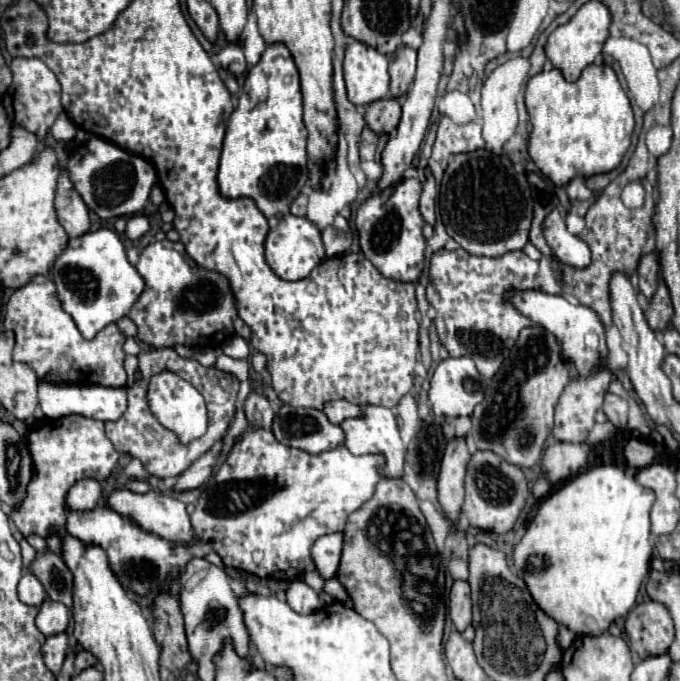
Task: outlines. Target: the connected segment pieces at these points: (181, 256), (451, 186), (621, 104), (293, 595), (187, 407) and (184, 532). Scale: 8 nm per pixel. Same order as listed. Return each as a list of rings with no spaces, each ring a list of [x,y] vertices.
[[[151,242],[147,244],[141,254],[139,262],[135,264],[137,272],[145,280],[145,290],[133,304],[131,312],[127,314],[135,326],[137,326],[137,338],[149,346],[165,348],[175,344],[185,344],[189,348],[209,348],[209,346],[221,346],[225,338],[233,334],[233,320],[237,318],[235,298],[229,290],[229,282],[225,276],[217,272],[207,272],[199,268],[189,256],[185,258],[185,248],[181,242]]]
[[[485,148],[455,154],[443,174],[441,192],[439,192],[439,210],[447,234],[469,254],[497,258],[511,250],[523,250],[529,242],[529,228],[533,220],[533,196],[525,172],[515,172],[513,162],[505,154],[493,154]]]
[[[607,64],[587,66],[575,82],[567,82],[559,68],[531,76],[525,88],[525,106],[533,124],[529,136],[531,160],[555,186],[565,186],[575,176],[617,168],[631,144],[635,128],[631,102]]]
[[[293,580],[289,584],[289,588],[287,588],[287,604],[299,614],[311,614],[311,612],[321,608],[317,592],[309,584],[305,584],[301,580]]]
[[[151,376],[147,388],[147,402],[151,414],[159,420],[161,426],[171,430],[181,444],[201,438],[207,432],[207,408],[201,392],[179,376]]]
[[[115,490],[109,494],[109,508],[115,510],[117,514],[129,518],[131,522],[139,524],[143,530],[149,530],[161,538],[169,538],[169,540],[181,540],[181,542],[189,542],[193,540],[193,530],[191,530],[191,522],[189,522],[189,514],[185,510],[185,504],[181,500],[177,500],[175,496],[169,494],[159,494],[159,492],[133,492],[133,490]]]

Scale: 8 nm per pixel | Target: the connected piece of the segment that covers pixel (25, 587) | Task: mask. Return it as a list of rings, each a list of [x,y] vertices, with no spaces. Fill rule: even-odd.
[[[31,572],[23,574],[17,586],[17,592],[19,592],[19,600],[29,606],[41,606],[41,602],[45,600],[45,588],[37,580],[37,576]]]

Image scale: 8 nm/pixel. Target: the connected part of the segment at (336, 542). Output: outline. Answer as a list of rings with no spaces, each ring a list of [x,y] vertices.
[[[329,534],[315,542],[311,556],[323,580],[335,578],[337,566],[341,560],[341,548],[343,548],[343,534]]]

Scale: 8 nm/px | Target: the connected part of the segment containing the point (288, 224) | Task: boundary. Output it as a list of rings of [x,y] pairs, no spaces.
[[[293,214],[283,216],[283,218],[277,220],[275,228],[271,228],[269,234],[267,234],[265,258],[267,258],[267,264],[271,266],[271,270],[279,278],[283,278],[283,280],[303,280],[325,258],[321,232],[307,218],[297,218]]]

